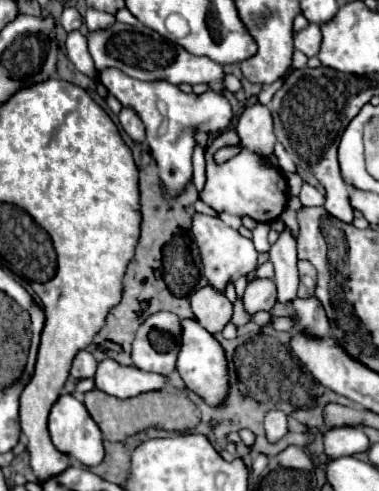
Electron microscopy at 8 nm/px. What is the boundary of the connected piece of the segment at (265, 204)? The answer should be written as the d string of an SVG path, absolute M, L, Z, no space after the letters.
M227 129L213 143L209 143L209 147L205 149L207 183L205 183L205 189L199 193L201 201L205 201L217 213L225 211L225 213L231 213L237 217L249 215L261 223L275 221L285 207L285 177L283 177L283 173L277 167L273 167L273 171L269 171L269 167L261 167L261 159L257 159L257 155L253 155L253 151L245 151L243 147L229 161L215 163L213 155L221 147L233 147L233 145L239 145L237 133L235 133L235 129Z

